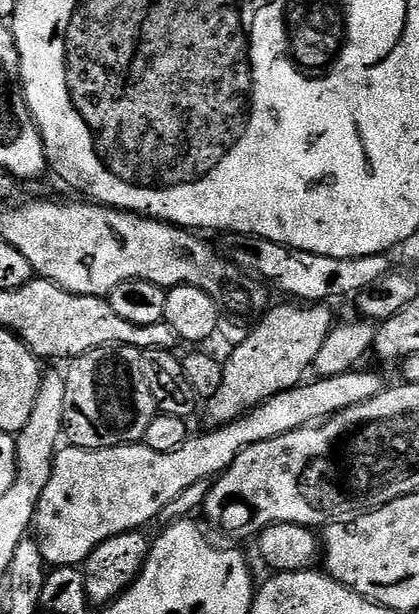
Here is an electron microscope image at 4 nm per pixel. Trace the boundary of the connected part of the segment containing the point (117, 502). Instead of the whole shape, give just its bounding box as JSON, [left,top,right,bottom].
[33,370,385,568]

